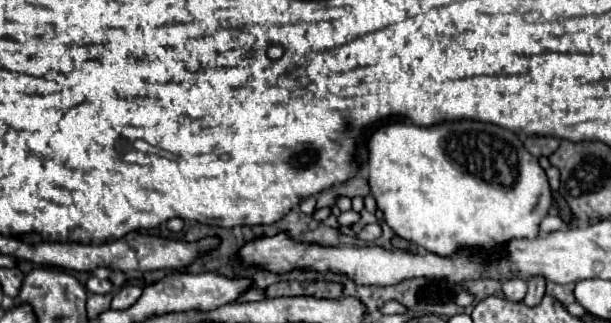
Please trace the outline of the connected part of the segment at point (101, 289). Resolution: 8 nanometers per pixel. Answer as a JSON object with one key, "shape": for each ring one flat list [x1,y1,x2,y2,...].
{"shape":[[90,275,86,281,86,289,88,289,88,293,110,293,112,283,108,279,98,279,96,275]]}

